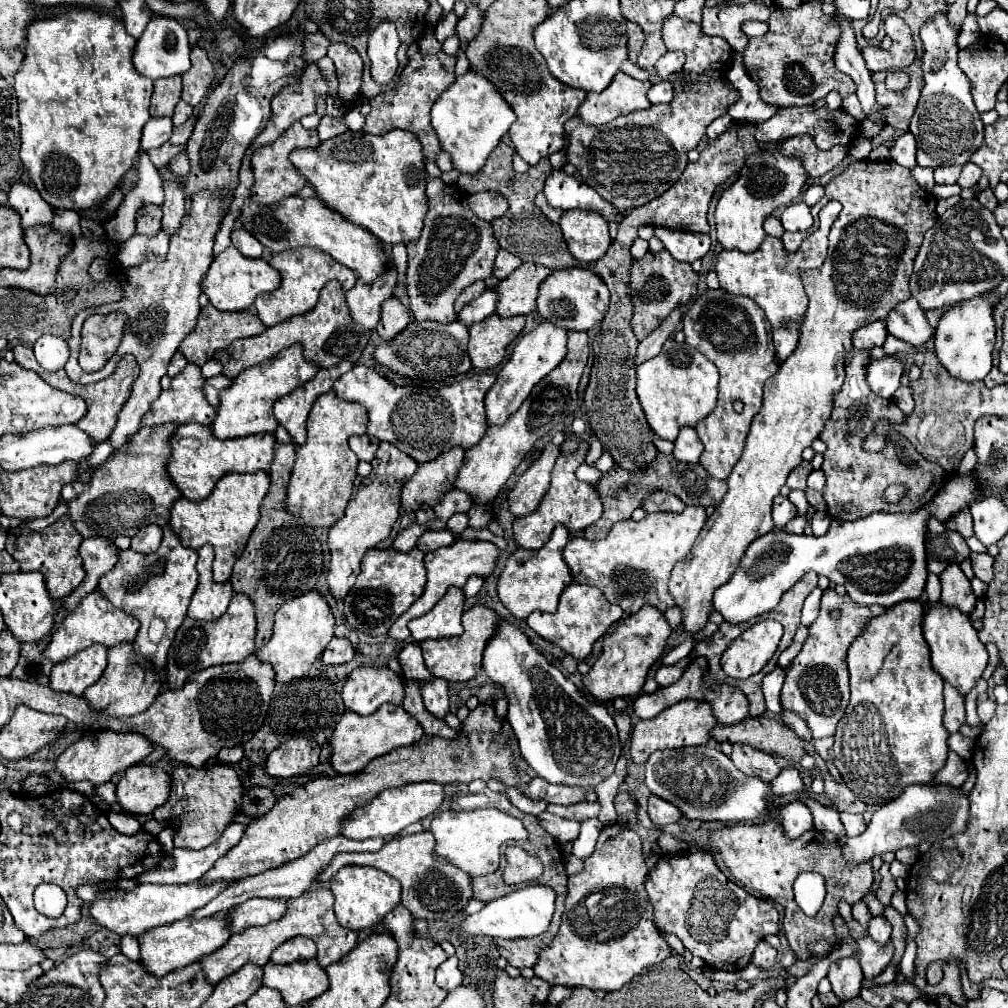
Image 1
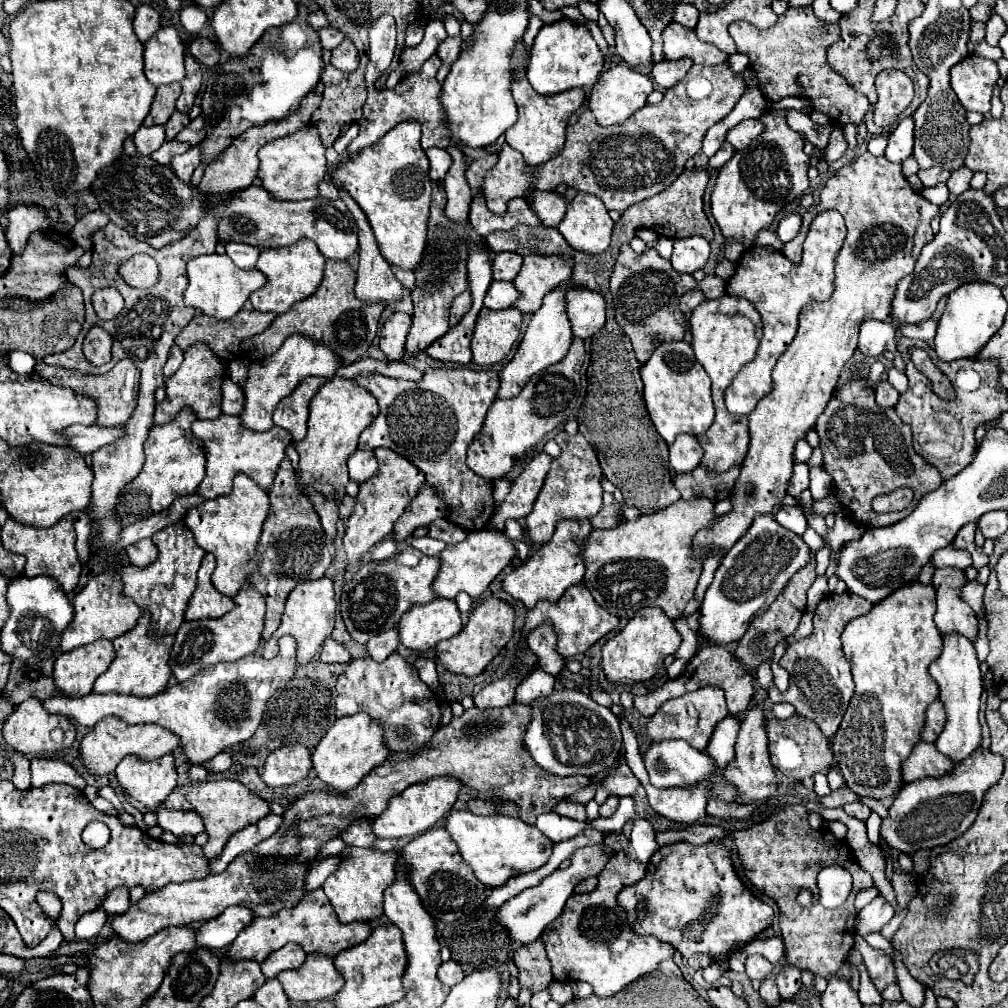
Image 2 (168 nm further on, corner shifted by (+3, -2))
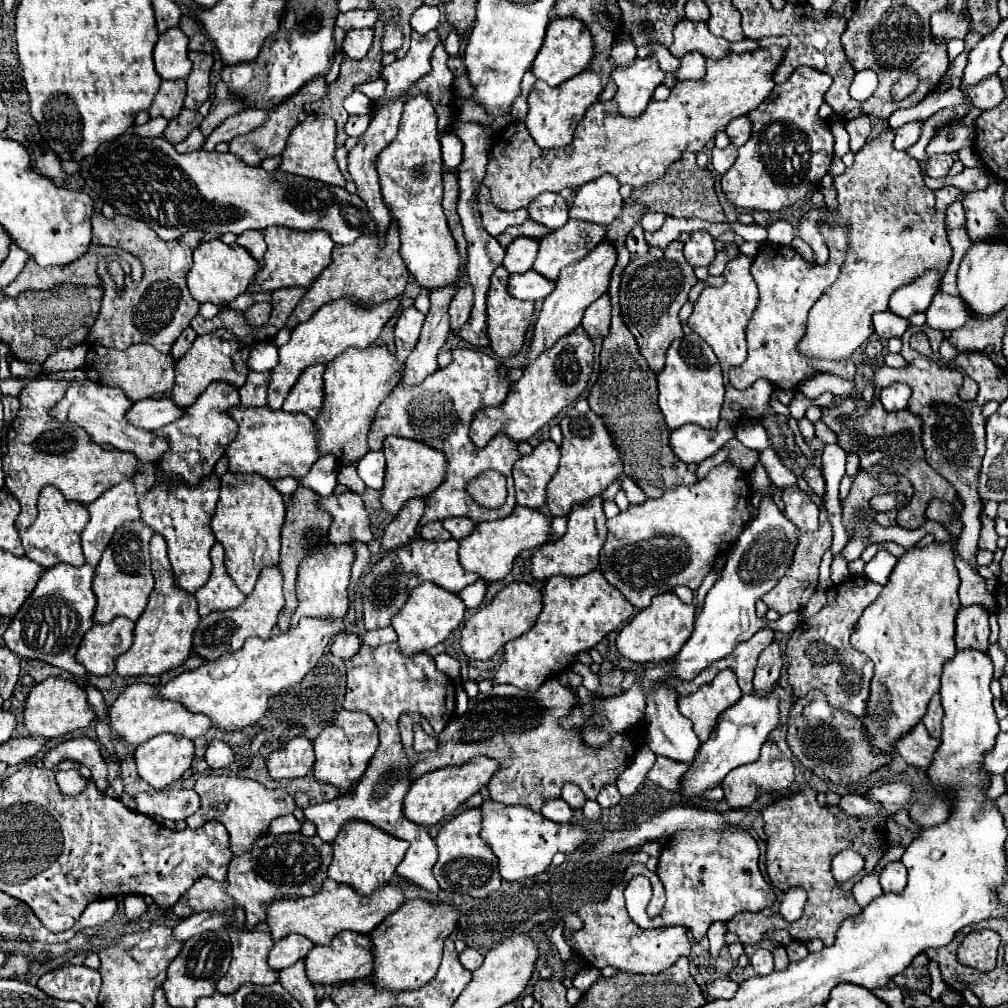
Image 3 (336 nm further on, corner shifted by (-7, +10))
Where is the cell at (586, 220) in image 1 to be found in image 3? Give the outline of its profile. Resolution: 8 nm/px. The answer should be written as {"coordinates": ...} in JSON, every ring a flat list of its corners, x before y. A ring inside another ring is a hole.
{"coordinates":[[610,174,580,186,576,190,574,204,570,206,570,218,610,226,614,218,620,216,624,204,618,188,618,180]]}

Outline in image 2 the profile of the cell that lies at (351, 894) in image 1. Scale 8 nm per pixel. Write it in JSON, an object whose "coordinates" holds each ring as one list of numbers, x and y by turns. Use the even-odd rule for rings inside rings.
{"coordinates":[[356,846,344,848,344,852,340,854,340,868,332,872,332,876,328,876,326,882,322,884,322,890,332,902,340,922,346,922,346,924,356,920,370,922,382,916,382,892,394,880,396,862,398,862,396,850,382,852,374,848,356,848]]}

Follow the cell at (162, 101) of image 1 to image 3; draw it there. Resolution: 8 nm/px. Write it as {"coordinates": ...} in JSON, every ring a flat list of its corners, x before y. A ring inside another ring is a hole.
{"coordinates":[[184,80,162,82,162,86,160,86,160,90,158,90,158,94,154,98,154,104,148,110,148,114,152,118,164,116,164,118,172,120,182,110,184,96,186,96,186,82]]}

